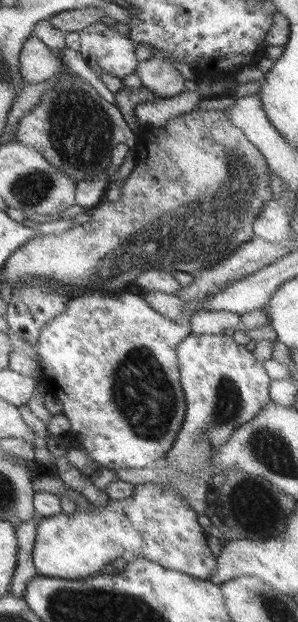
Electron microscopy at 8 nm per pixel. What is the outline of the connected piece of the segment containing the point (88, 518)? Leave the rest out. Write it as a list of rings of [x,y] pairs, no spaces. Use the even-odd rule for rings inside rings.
[[[143,482],[141,485],[134,485],[132,489],[132,494],[128,498],[123,498],[120,500],[114,500],[109,498],[107,503],[102,506],[89,506],[88,508],[79,508],[73,514],[66,514],[61,512],[55,514],[54,516],[39,516],[36,525],[36,538],[34,543],[34,548],[32,551],[32,558],[34,561],[35,572],[41,576],[47,577],[57,577],[59,579],[65,580],[75,580],[75,579],[85,579],[86,577],[93,577],[98,573],[105,571],[105,566],[108,563],[113,563],[116,559],[122,559],[123,561],[135,561],[138,557],[144,557],[153,563],[161,565],[167,569],[172,569],[181,573],[186,573],[191,577],[196,577],[197,579],[207,580],[214,575],[216,572],[216,557],[213,551],[209,548],[207,544],[207,531],[204,530],[199,521],[197,520],[198,512],[196,512],[188,502],[185,496],[180,494],[179,490],[176,490],[173,486],[166,486],[163,482]]]

